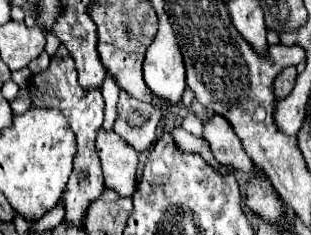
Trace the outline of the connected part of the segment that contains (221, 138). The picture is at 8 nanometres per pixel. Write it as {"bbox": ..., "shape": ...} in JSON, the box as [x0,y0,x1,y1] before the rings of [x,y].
{"bbox":[202,114,254,174],"shape":[[[210,114],[208,120],[204,122],[202,136],[208,140],[212,154],[220,164],[242,170],[246,174],[254,172],[254,164],[250,156],[246,156],[242,142],[238,140],[234,128],[230,128],[230,122],[224,116]]]}

